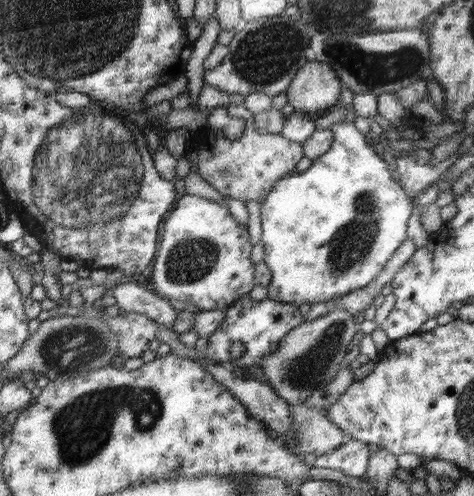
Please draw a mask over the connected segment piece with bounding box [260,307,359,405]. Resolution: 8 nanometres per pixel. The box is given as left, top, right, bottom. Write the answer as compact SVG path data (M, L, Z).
M336 309L320 315L316 320L304 320L280 342L279 350L265 357L260 365L264 376L276 394L289 405L303 404L314 390L332 382L340 370L346 347L359 332L359 325L346 309Z

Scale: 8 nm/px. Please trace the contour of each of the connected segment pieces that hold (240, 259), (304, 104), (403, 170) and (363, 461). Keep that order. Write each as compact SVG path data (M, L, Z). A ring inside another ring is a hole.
M186 193L164 222L161 236L163 240L148 287L159 296L192 304L202 311L222 310L248 296L256 285L248 230L235 220L226 206Z
M308 61L298 69L286 89L288 102L301 113L328 110L338 104L340 79L330 64Z
M450 155L434 166L420 165L410 156L407 158L396 157L395 159L400 183L404 184L404 190L408 191L408 195L414 198L418 192L437 182L439 177L458 160L458 155Z
M347 438L336 450L315 457L314 468L334 468L346 476L360 478L367 474L370 448L364 442Z

